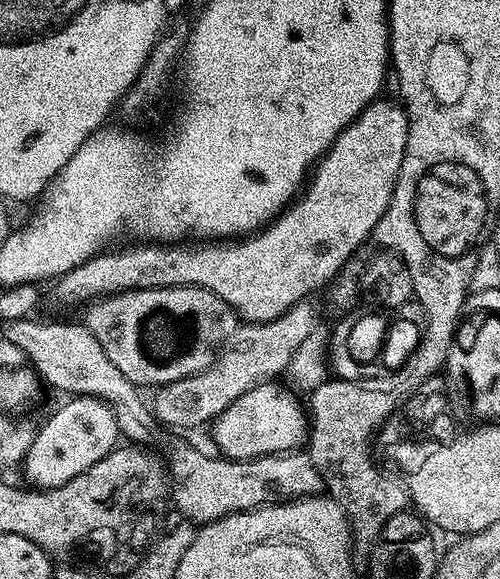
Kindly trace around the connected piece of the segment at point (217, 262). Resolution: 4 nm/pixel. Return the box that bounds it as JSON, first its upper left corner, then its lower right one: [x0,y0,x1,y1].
[56,99,409,323]

